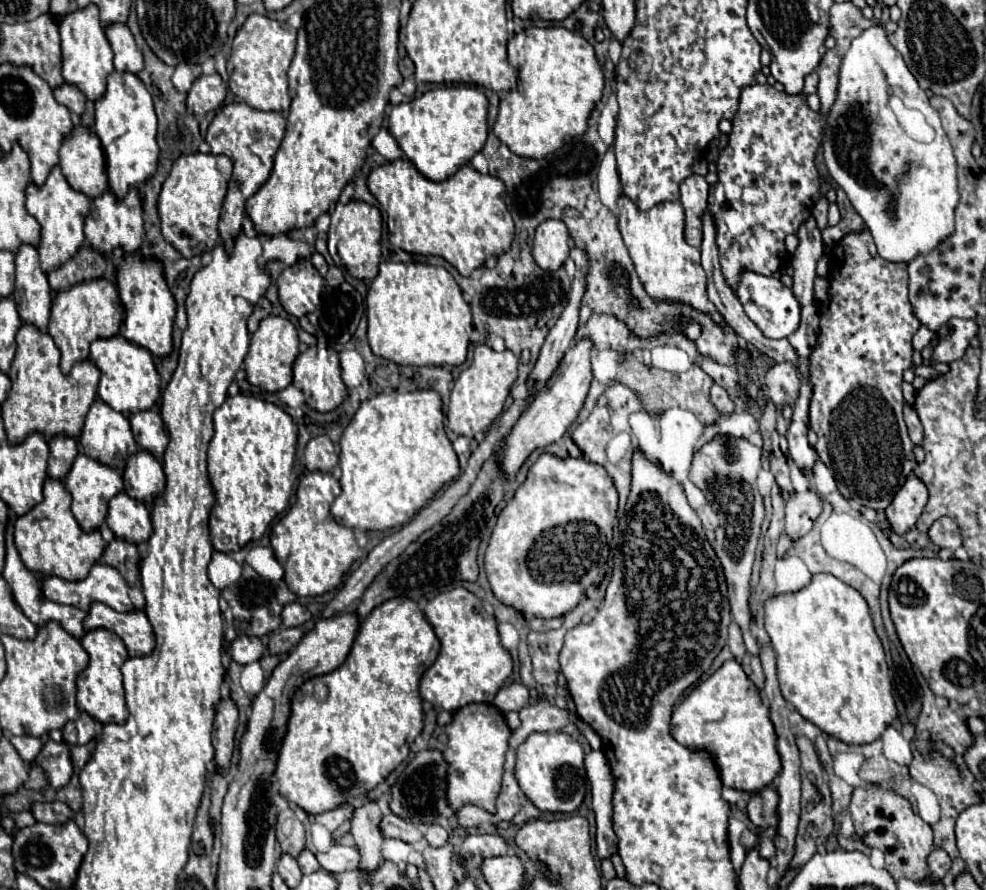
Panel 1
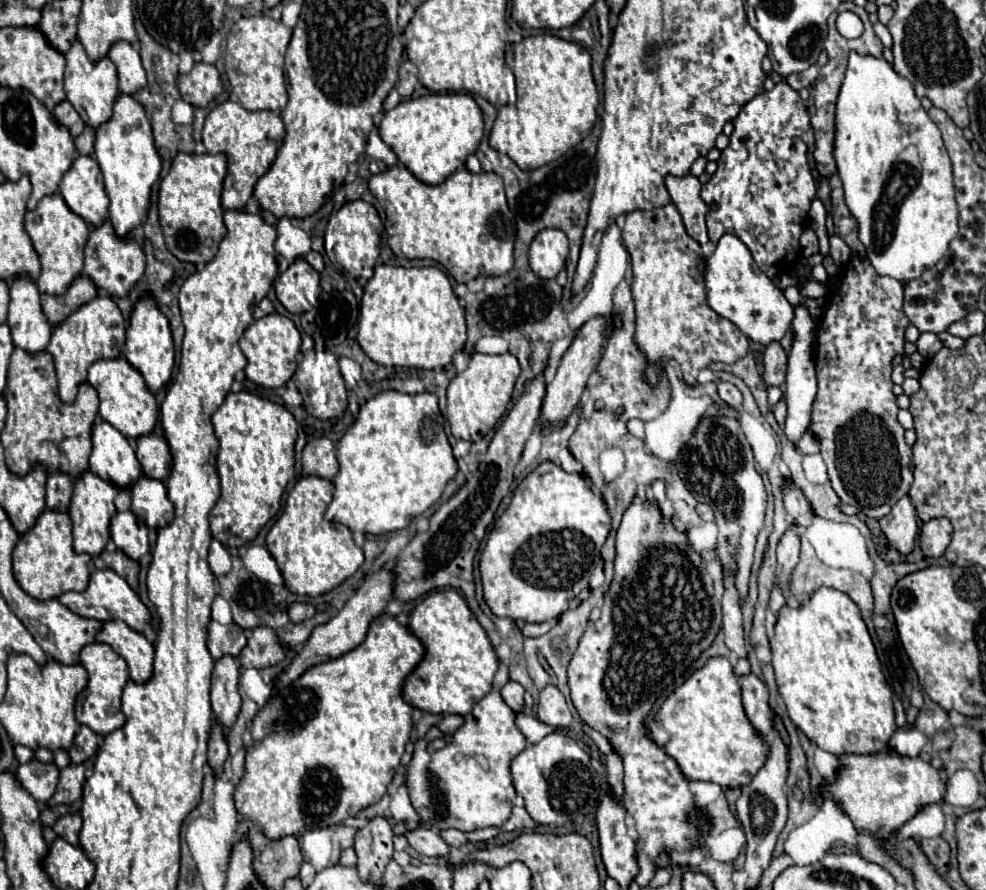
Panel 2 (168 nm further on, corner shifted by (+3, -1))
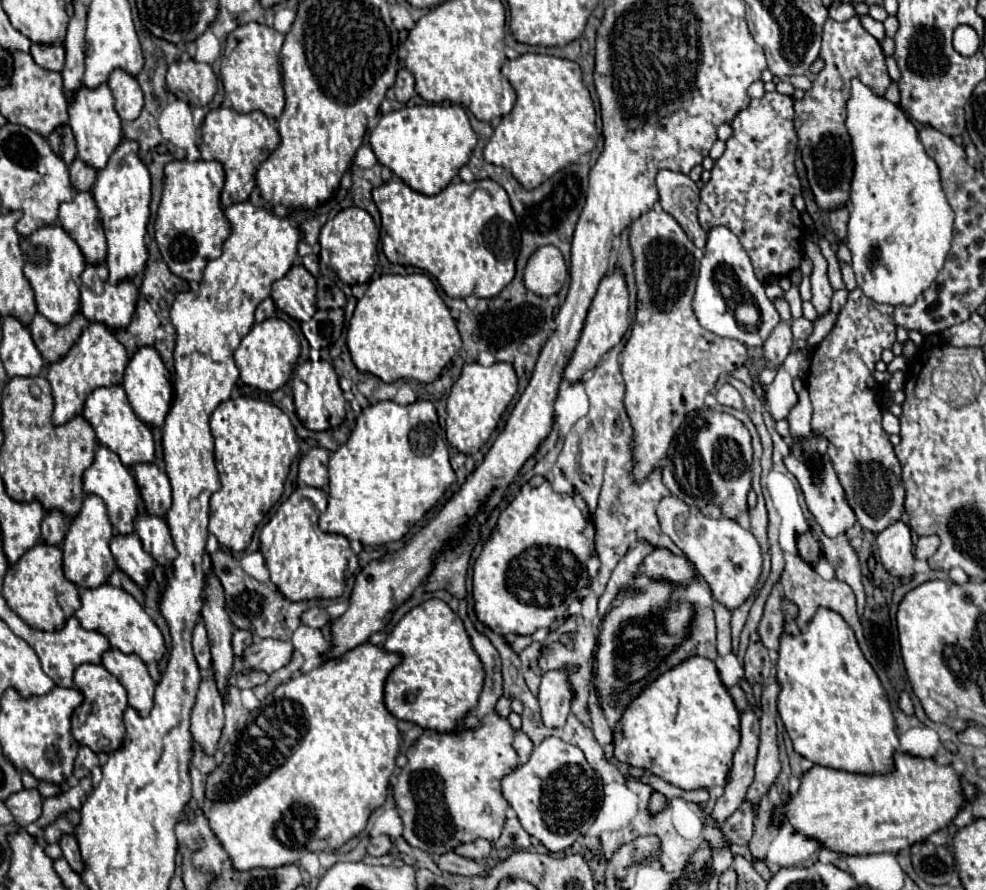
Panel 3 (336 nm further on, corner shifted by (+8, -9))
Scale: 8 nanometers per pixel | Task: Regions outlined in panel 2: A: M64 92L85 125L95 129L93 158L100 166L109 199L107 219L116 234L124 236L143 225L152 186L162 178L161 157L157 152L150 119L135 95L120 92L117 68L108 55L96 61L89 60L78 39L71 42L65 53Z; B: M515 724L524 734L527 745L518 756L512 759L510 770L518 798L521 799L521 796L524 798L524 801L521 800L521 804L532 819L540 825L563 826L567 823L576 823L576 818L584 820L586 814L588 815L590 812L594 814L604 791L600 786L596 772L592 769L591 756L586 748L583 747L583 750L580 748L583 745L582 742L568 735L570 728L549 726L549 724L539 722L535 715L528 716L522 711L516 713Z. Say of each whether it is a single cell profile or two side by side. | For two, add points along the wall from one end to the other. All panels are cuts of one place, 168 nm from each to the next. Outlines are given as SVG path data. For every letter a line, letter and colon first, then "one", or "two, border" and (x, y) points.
A: two, border (119, 91), (113, 101), (109, 118), (94, 128)
B: two, border (567, 734), (552, 732), (538, 741), (527, 743)

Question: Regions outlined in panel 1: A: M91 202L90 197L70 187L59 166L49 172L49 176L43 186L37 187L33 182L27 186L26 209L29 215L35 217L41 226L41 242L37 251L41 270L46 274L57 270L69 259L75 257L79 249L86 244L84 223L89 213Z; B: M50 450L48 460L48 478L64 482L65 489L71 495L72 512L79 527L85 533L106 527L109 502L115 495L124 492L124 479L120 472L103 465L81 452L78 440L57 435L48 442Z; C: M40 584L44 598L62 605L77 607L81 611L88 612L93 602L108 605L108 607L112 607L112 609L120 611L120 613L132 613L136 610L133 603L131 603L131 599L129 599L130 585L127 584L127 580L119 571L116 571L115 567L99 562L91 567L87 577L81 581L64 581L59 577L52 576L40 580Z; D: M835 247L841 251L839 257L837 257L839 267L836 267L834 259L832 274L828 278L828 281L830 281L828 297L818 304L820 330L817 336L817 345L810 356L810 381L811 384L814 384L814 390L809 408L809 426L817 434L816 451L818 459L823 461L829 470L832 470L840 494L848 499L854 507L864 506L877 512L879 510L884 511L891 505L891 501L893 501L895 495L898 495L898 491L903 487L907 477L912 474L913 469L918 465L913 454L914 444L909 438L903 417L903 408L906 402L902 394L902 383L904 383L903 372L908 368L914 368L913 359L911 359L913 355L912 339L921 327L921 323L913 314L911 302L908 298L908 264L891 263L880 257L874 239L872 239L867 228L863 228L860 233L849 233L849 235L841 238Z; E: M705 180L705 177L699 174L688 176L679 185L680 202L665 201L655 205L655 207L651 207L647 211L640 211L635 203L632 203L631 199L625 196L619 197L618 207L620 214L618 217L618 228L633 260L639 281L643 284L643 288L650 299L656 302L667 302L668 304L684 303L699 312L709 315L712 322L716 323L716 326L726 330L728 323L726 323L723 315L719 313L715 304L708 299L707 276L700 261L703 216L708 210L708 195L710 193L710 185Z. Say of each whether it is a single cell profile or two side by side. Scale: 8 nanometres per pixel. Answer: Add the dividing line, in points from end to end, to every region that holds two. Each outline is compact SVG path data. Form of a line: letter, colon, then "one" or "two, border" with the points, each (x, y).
A: one
B: two, border (80, 451), (75, 456), (70, 469), (63, 479), (64, 481)
C: one
D: one
E: two, border (681, 202), (684, 220), (683, 236), (690, 244), (699, 248)

